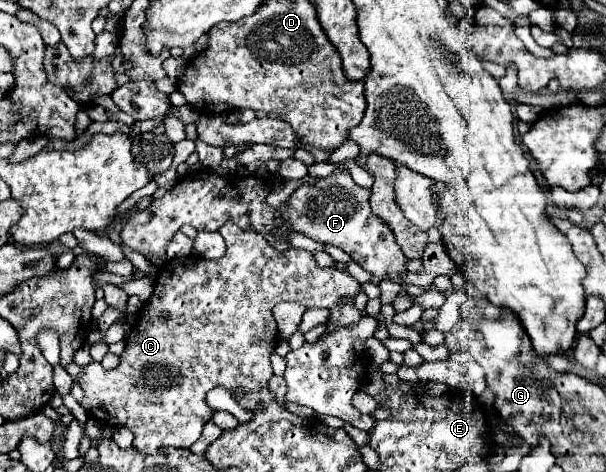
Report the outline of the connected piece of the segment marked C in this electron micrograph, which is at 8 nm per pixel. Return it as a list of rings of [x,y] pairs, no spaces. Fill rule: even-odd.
[[[227,222],[221,226],[219,230],[225,238],[225,244],[227,244],[227,252],[223,258],[219,260],[205,260],[205,258],[197,258],[197,256],[187,256],[187,258],[181,258],[181,260],[167,260],[165,264],[159,266],[159,276],[155,280],[155,292],[153,296],[149,298],[149,304],[147,304],[147,310],[143,308],[139,312],[139,322],[135,324],[135,328],[131,330],[129,338],[127,338],[127,346],[125,346],[125,352],[121,354],[121,364],[115,368],[115,370],[105,370],[99,362],[91,362],[89,366],[83,368],[83,378],[79,380],[79,386],[85,390],[85,398],[83,398],[83,408],[87,410],[89,416],[95,416],[97,420],[105,420],[109,426],[127,426],[133,434],[135,434],[135,440],[133,440],[133,446],[141,452],[141,454],[153,454],[157,452],[159,448],[167,448],[167,446],[173,446],[173,448],[189,448],[199,436],[202,434],[203,426],[207,423],[213,412],[213,409],[209,408],[205,404],[205,394],[207,390],[215,388],[215,386],[225,386],[227,390],[235,390],[235,388],[243,388],[243,390],[255,390],[255,388],[263,388],[267,386],[267,382],[271,380],[273,376],[273,370],[271,370],[271,354],[273,354],[273,348],[275,348],[275,340],[277,340],[277,322],[273,318],[273,306],[279,304],[279,302],[297,302],[301,306],[307,306],[307,308],[329,308],[331,310],[331,316],[327,320],[327,326],[325,326],[325,332],[319,336],[319,338],[325,338],[329,332],[335,332],[337,328],[345,328],[345,326],[353,326],[353,324],[359,324],[361,320],[361,312],[355,308],[353,304],[353,296],[361,290],[361,284],[355,282],[351,278],[349,272],[345,270],[339,270],[335,266],[329,266],[329,268],[321,268],[317,266],[317,262],[313,260],[313,254],[307,252],[307,250],[297,250],[297,248],[289,248],[285,252],[279,252],[279,250],[273,250],[267,240],[259,234],[259,232],[245,232],[243,228],[237,228],[233,222]],[[161,312],[167,312],[169,314],[169,320],[163,320],[161,318]],[[233,336],[249,336],[245,338],[239,346],[237,338]]]

